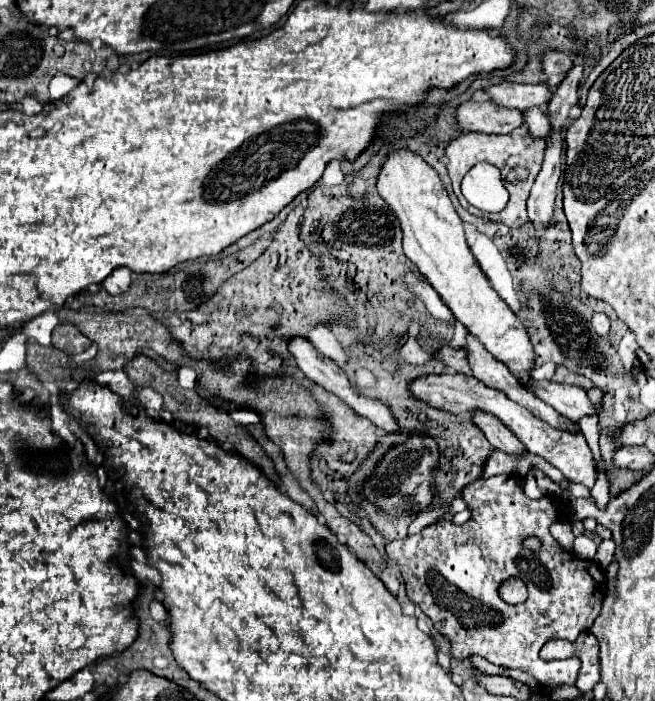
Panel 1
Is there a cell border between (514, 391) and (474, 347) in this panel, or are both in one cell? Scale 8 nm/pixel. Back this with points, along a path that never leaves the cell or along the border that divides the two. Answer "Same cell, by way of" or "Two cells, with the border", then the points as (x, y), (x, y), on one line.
Same cell, by way of (490, 370)

